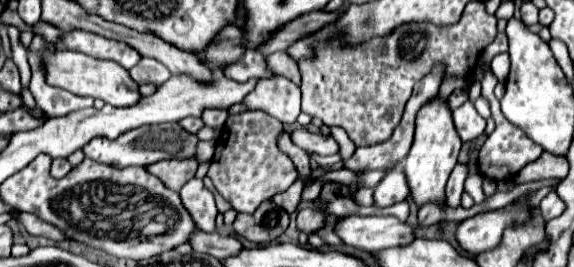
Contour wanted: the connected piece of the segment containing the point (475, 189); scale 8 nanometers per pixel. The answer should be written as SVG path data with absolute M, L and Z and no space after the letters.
M467 176L467 180L465 180L465 192L475 200L475 204L481 204L487 196L483 194L483 188L481 188L481 184L477 184L477 176Z

